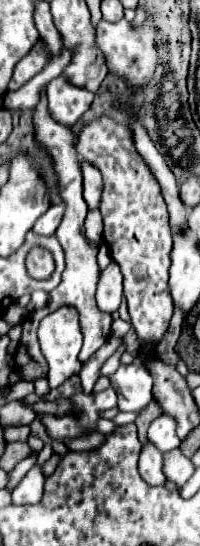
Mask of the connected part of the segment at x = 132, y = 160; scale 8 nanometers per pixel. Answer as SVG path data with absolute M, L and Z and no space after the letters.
M109 118L93 120L77 138L77 154L103 174L103 202L99 204L105 222L103 238L125 278L123 288L131 324L143 342L157 342L173 316L173 300L169 296L171 226L159 184L137 154L127 124L117 124Z

